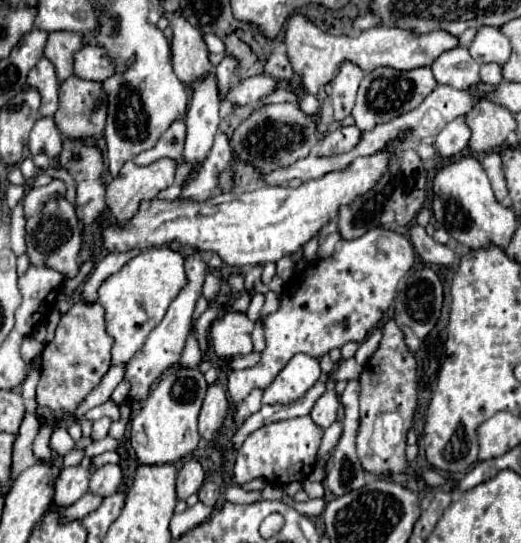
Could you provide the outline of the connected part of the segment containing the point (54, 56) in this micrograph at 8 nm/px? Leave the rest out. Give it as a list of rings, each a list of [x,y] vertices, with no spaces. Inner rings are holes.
[[[61,31],[49,33],[43,55],[55,65],[59,81],[65,81],[67,77],[73,75],[73,53],[77,49],[81,49],[81,45],[83,45],[81,39],[83,37],[79,35],[79,43],[69,43],[69,35],[67,33],[61,33]]]

